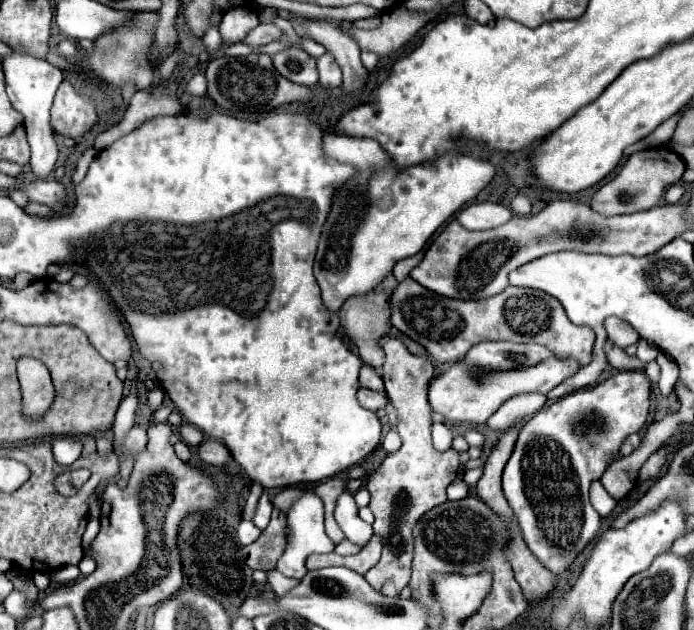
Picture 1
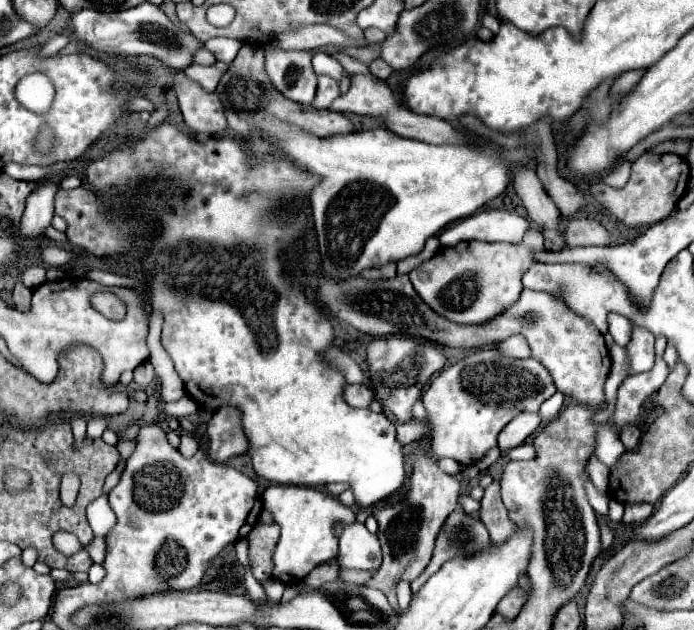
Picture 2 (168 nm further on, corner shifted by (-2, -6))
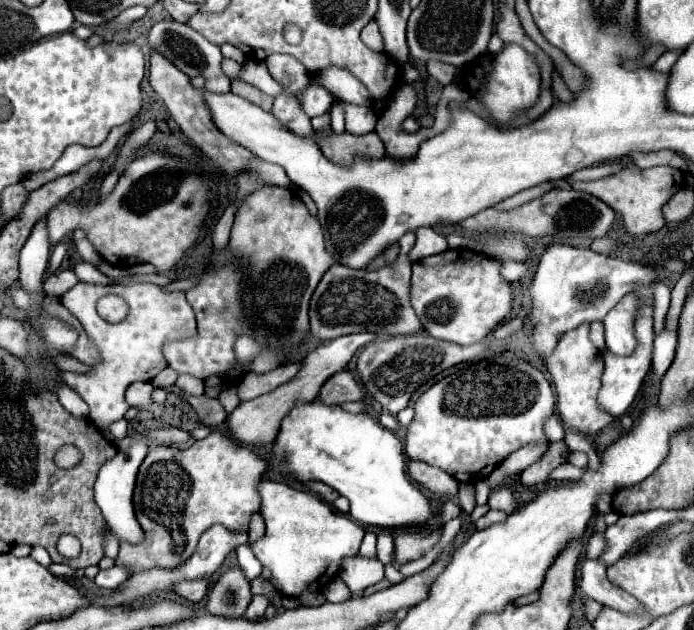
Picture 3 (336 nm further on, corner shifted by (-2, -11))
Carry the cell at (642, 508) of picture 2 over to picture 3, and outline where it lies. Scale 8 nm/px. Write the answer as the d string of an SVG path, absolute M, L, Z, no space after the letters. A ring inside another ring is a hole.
M604 533L593 534L585 545L585 556L589 559L598 558L605 550Z

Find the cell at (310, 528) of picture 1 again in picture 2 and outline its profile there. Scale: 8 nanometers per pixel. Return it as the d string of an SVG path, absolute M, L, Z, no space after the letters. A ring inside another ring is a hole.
M271 485L263 493L263 507L273 515L273 521L281 527L281 537L273 551L273 577L285 585L303 581L317 565L337 557L335 525L347 527L355 523L353 509L341 505L327 493L299 485Z

